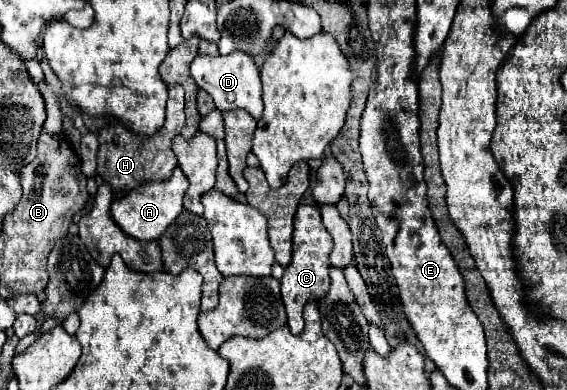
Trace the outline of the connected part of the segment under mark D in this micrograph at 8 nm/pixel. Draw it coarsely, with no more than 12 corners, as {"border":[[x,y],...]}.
{"border":[[198,53],[192,77],[218,111],[262,117],[262,85],[248,53]]}

